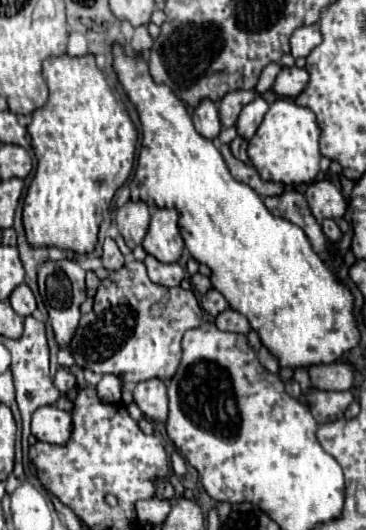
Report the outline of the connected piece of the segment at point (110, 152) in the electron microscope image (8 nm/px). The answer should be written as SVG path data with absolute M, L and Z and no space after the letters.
M94 55L82 57L48 57L44 61L44 77L50 89L50 97L44 107L32 113L28 133L36 155L36 175L28 187L24 199L24 229L32 247L60 247L74 253L90 253L98 241L98 229L102 213L108 209L118 187L126 183L134 167L134 151L138 131L120 99L114 97L106 77L96 67Z

